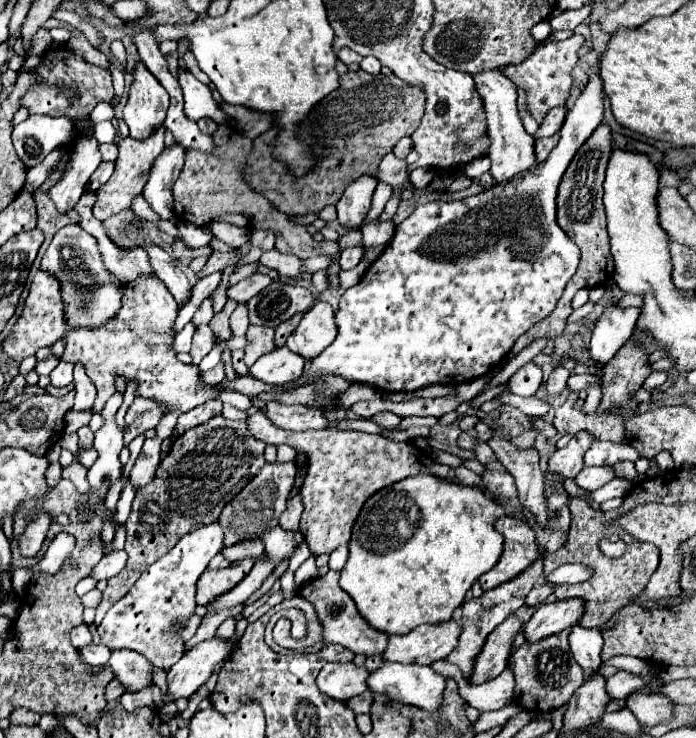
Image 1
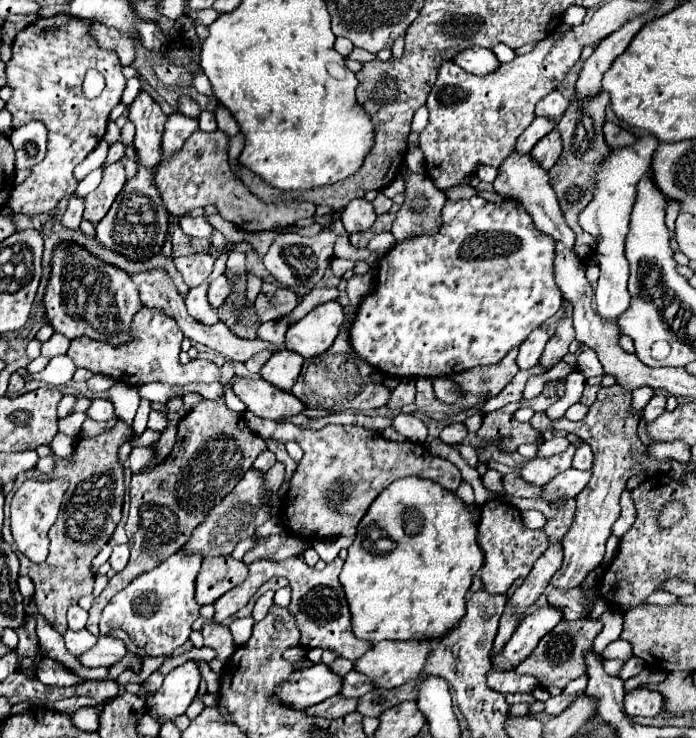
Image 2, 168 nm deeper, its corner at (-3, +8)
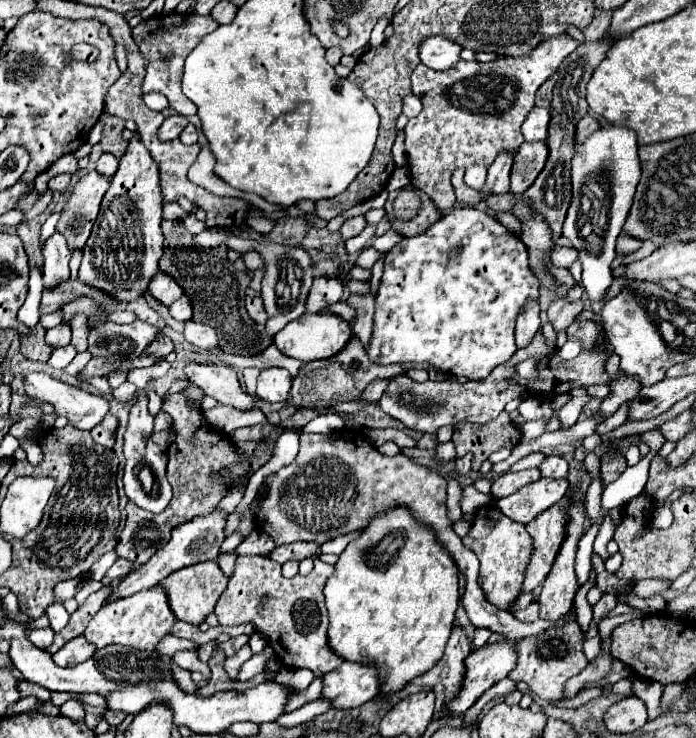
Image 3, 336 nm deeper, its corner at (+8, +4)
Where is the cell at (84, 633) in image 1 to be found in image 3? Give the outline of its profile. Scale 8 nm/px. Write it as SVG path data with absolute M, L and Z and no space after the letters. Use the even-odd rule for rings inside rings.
M50 604L50 606L46 608L46 614L48 614L48 618L50 618L50 628L52 628L54 632L64 630L64 624L68 624L68 620L70 620L70 614L66 612L66 608L64 608L62 604Z

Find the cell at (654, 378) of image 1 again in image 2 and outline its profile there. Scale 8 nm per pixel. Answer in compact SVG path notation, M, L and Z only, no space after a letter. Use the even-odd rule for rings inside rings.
M643 386L643 388L637 388L635 392L633 392L633 396L631 396L631 406L633 406L633 412L635 412L635 416L639 416L639 420L641 420L641 416L643 416L643 408L647 406L647 402L651 400L651 396L653 396L653 390L651 388L647 388L647 386Z

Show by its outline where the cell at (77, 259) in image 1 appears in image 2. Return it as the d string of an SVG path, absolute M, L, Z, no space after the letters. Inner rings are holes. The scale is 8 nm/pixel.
M63 242L53 252L45 308L55 332L67 338L91 336L91 340L109 340L109 344L117 346L131 340L131 320L143 308L143 302L139 300L139 288L123 270L103 264L77 244Z

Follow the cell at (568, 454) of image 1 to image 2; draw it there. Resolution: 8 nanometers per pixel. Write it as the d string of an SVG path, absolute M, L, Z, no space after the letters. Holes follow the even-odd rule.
M571 444L565 452L561 454L555 454L555 456L549 456L549 458L533 458L529 460L519 476L529 482L531 486L543 486L547 484L555 474L571 468L571 460L573 460L573 454L575 454L575 446Z

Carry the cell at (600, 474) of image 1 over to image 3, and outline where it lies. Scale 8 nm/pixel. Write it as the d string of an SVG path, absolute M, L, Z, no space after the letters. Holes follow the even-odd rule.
M540 478L524 488L520 488L514 496L496 500L496 506L512 520L520 524L532 522L538 514L558 504L566 492L570 490L570 482L566 478Z

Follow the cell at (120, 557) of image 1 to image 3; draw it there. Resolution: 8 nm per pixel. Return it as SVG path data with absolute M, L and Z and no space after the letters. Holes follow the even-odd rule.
M118 558L118 560L114 562L114 566L106 572L106 576L108 576L108 578L126 576L126 574L130 572L130 568L132 568L132 562L128 562L128 560L124 560L124 558Z

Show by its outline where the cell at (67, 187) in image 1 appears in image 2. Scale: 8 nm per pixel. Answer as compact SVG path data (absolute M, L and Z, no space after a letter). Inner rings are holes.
M71 196L71 200L69 200L69 208L67 208L67 212L63 214L61 224L63 224L65 228L69 228L69 230L79 230L81 214L83 214L83 200Z

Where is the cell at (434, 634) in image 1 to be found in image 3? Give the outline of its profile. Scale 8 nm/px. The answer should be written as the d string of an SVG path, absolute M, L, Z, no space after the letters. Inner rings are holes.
M344 662L324 676L322 696L332 700L334 708L356 708L382 690L382 680L372 664Z

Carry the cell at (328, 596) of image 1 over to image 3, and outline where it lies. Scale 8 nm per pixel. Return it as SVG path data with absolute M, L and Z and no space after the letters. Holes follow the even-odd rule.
M238 556L236 570L228 582L226 592L222 592L218 598L214 614L222 626L244 622L256 624L256 630L268 636L268 642L282 664L308 668L314 674L326 674L344 662L344 658L328 648L328 610L324 606L322 588L332 572L334 566L316 558L314 570L308 576L296 574L294 578L284 578L280 564L272 562L270 558ZM262 596L268 596L266 606L260 606Z

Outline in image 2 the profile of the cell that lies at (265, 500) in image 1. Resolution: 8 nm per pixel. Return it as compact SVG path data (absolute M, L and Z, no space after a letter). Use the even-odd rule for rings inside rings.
M251 468L243 476L243 480L207 514L203 524L199 524L199 528L195 528L195 532L191 532L191 540L187 540L187 544L181 548L181 552L191 554L195 550L203 558L207 558L207 556L227 556L235 550L237 542L253 536L255 528L259 524L267 522L269 518L271 518L269 508L263 504L263 474Z

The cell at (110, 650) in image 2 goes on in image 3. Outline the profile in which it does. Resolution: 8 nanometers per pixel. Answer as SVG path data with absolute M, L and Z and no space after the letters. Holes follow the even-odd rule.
M78 636L78 638L72 638L70 642L66 642L52 658L58 666L76 666L76 664L88 660L94 652L96 652L94 644L90 644L84 636Z

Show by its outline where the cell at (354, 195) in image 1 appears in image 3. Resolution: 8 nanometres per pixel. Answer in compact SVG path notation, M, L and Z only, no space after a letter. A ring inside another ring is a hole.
M354 216L354 218L348 218L348 220L340 226L340 236L342 236L344 240L348 240L348 238L352 238L352 236L360 234L360 232L364 230L364 226L366 226L364 216Z

